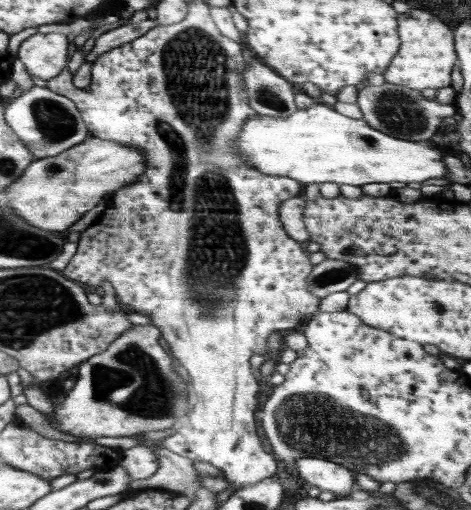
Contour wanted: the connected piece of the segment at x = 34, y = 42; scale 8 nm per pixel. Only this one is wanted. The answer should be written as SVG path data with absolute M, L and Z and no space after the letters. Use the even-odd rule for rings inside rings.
M36 32L22 42L17 59L24 64L31 76L52 79L68 63L68 39L60 33Z

